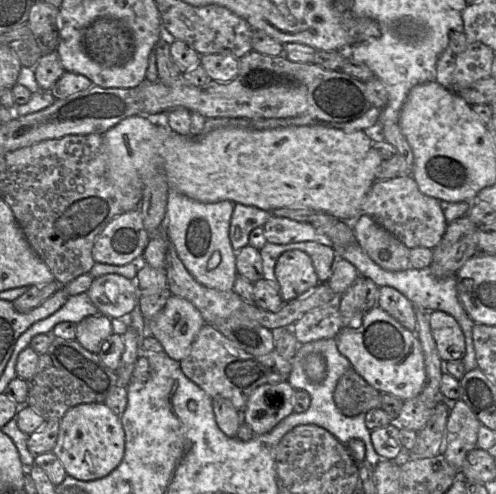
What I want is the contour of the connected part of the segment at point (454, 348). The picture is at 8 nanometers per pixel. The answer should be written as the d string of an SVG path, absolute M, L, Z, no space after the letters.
M443 311L429 313L432 336L442 361L462 360L465 355L465 338L457 320Z

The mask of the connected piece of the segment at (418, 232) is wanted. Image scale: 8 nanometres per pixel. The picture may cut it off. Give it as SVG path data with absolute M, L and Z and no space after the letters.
M411 175L375 181L362 203L361 210L408 249L434 249L442 240L448 225L439 200L421 193Z

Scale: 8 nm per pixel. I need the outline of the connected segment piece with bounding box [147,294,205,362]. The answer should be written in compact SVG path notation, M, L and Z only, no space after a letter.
M171 294L163 309L147 322L147 332L161 343L170 358L180 362L204 324L201 313L189 300Z

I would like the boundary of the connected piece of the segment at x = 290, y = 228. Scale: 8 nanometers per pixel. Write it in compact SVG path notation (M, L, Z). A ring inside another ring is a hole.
M272 216L263 227L264 236L270 243L287 244L315 241L333 247L330 238L317 230L311 223L298 222L286 217Z

